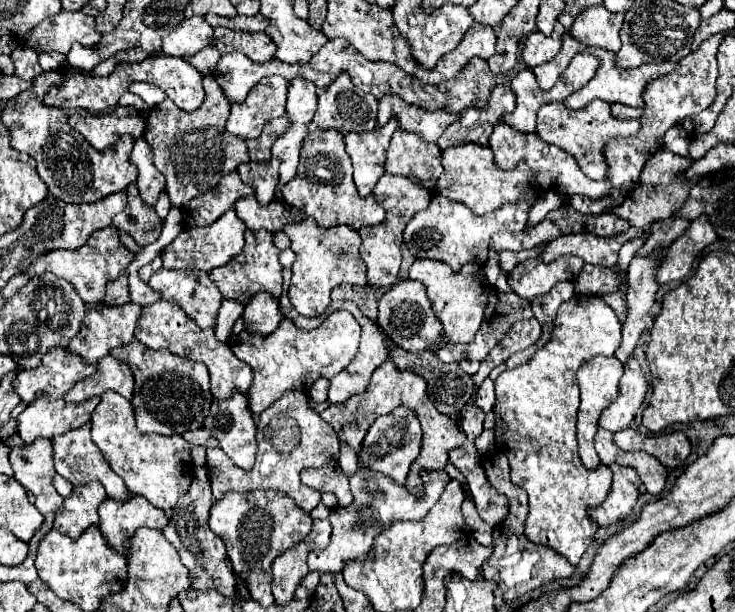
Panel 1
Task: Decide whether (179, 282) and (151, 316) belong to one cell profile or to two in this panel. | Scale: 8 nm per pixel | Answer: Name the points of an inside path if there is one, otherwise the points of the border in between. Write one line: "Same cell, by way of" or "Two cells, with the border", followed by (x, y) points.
Two cells, with the border (161, 300), (176, 303), (201, 330), (213, 330)

